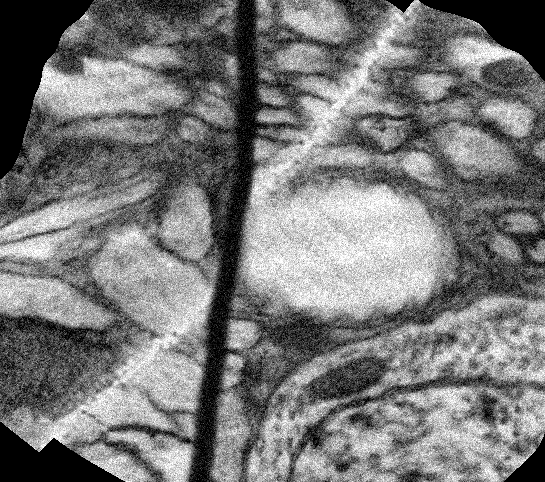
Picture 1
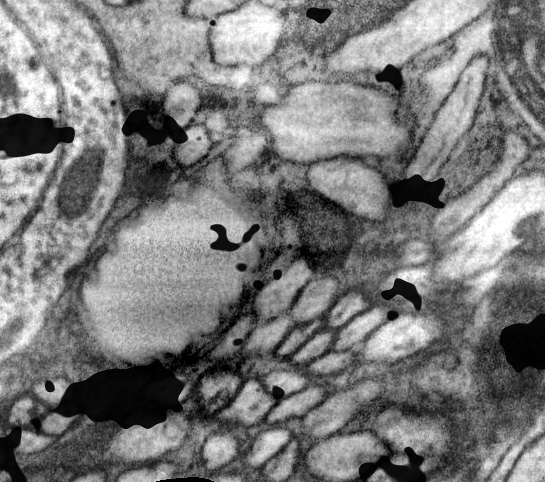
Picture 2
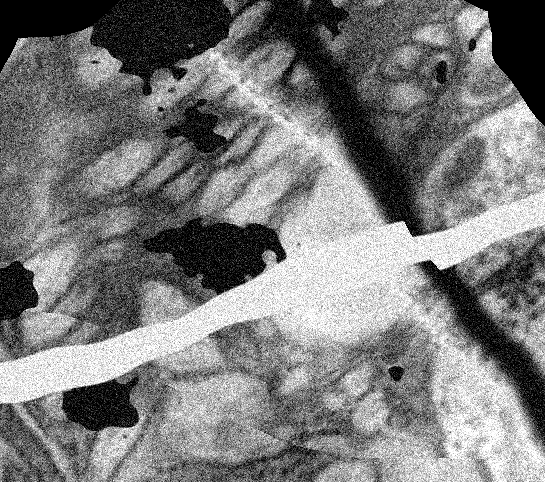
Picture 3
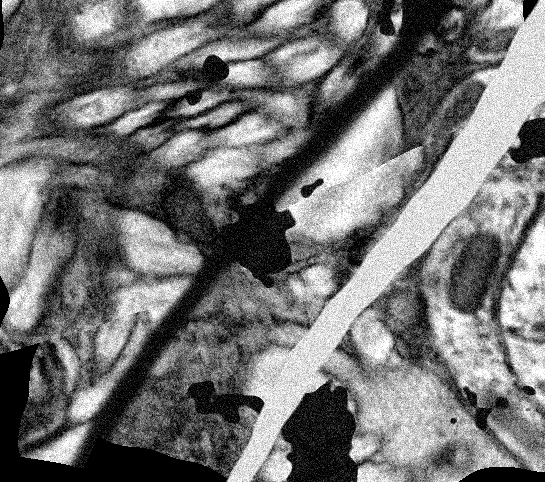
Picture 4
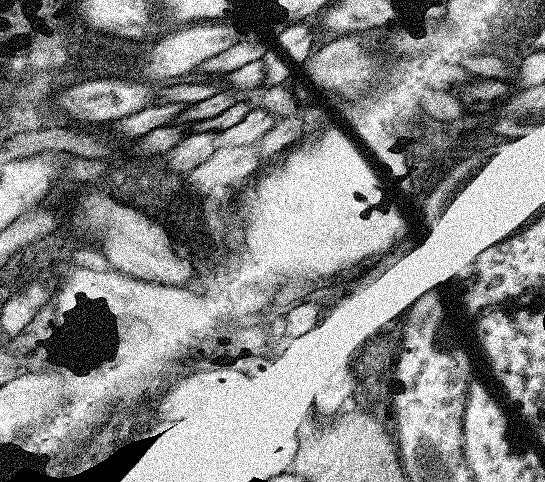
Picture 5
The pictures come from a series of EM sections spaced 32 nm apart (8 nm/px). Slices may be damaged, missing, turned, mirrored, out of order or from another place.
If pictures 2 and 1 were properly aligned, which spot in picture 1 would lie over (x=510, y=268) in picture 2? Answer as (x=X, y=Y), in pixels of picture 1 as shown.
(x=109, y=44)

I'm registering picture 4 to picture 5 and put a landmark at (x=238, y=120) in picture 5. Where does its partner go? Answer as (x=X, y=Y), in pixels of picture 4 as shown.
(x=227, y=121)

